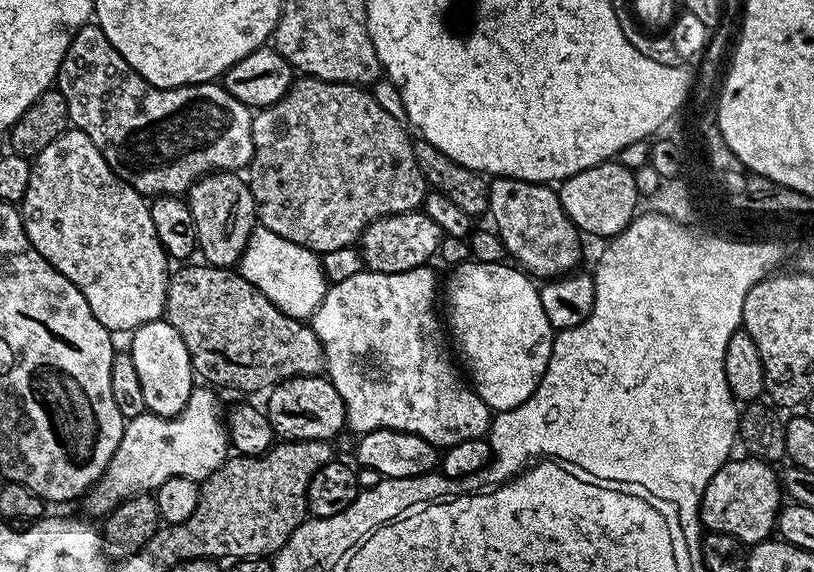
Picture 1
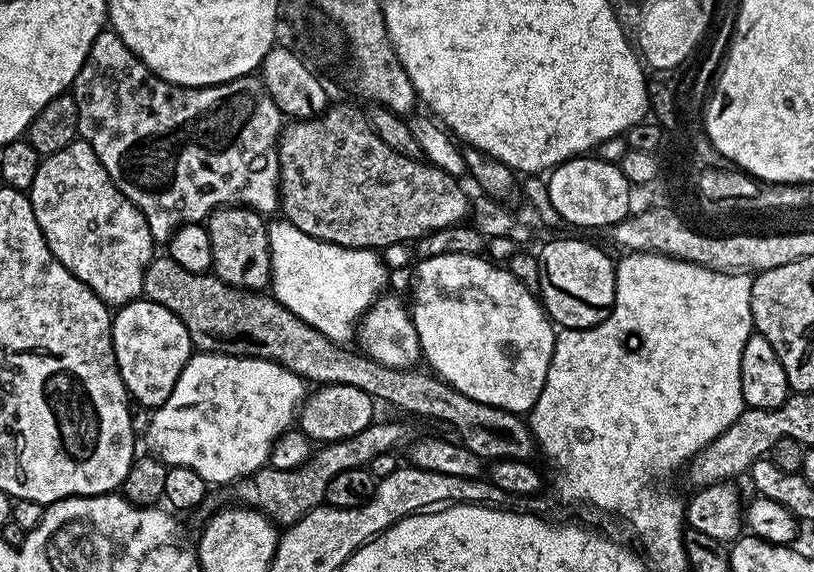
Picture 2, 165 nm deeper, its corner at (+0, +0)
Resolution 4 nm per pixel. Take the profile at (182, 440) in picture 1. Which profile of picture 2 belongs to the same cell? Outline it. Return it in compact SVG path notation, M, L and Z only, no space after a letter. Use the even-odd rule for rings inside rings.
M221 352L193 354L186 362L176 386L182 392L184 388L184 416L175 412L172 406L155 409L146 424L147 451L163 464L186 466L197 474L202 474L209 486L228 483L231 485L265 467L274 442L293 427L294 417L306 399L306 381L298 374L283 368L281 364L249 356L227 356Z

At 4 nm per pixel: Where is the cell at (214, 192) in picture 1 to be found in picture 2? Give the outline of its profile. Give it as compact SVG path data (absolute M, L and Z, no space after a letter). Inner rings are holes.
M217 208L206 221L212 251L211 271L222 282L246 292L267 289L272 282L272 255L268 245L268 224L253 208Z

